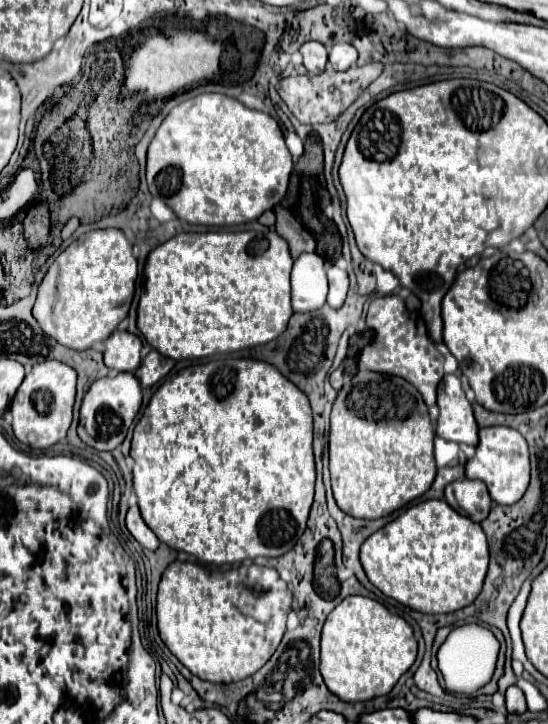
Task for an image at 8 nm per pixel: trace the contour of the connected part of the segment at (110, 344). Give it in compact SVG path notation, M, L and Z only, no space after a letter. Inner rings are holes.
M113 332L105 340L105 366L117 372L135 372L141 362L141 338L131 332Z

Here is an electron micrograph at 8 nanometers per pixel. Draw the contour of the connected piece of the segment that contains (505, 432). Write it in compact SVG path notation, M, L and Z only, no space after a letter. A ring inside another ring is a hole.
M489 426L479 430L479 444L475 448L475 462L465 464L465 476L471 480L483 480L497 504L515 504L529 484L529 452L525 438L509 426Z

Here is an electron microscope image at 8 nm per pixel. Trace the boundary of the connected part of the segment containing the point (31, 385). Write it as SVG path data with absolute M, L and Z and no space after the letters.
M45 360L33 366L33 370L25 376L23 384L19 386L11 402L13 432L19 442L45 450L65 438L73 416L75 382L77 382L77 372L63 362Z

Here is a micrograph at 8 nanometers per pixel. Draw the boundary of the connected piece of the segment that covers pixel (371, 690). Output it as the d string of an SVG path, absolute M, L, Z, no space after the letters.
M347 596L325 620L321 632L321 676L327 688L347 702L371 700L397 684L397 680L411 668L417 656L417 640L413 638L411 626L397 614L391 614L383 604L365 596Z

